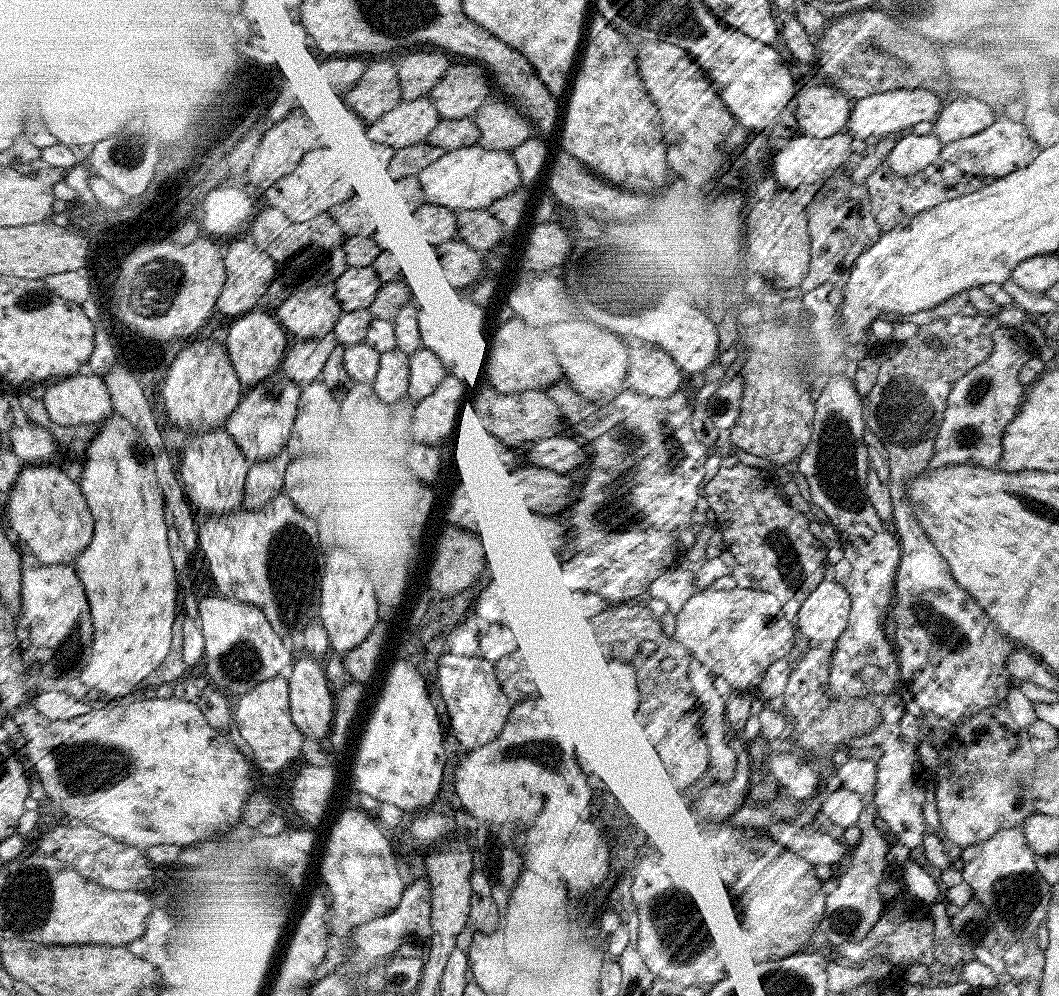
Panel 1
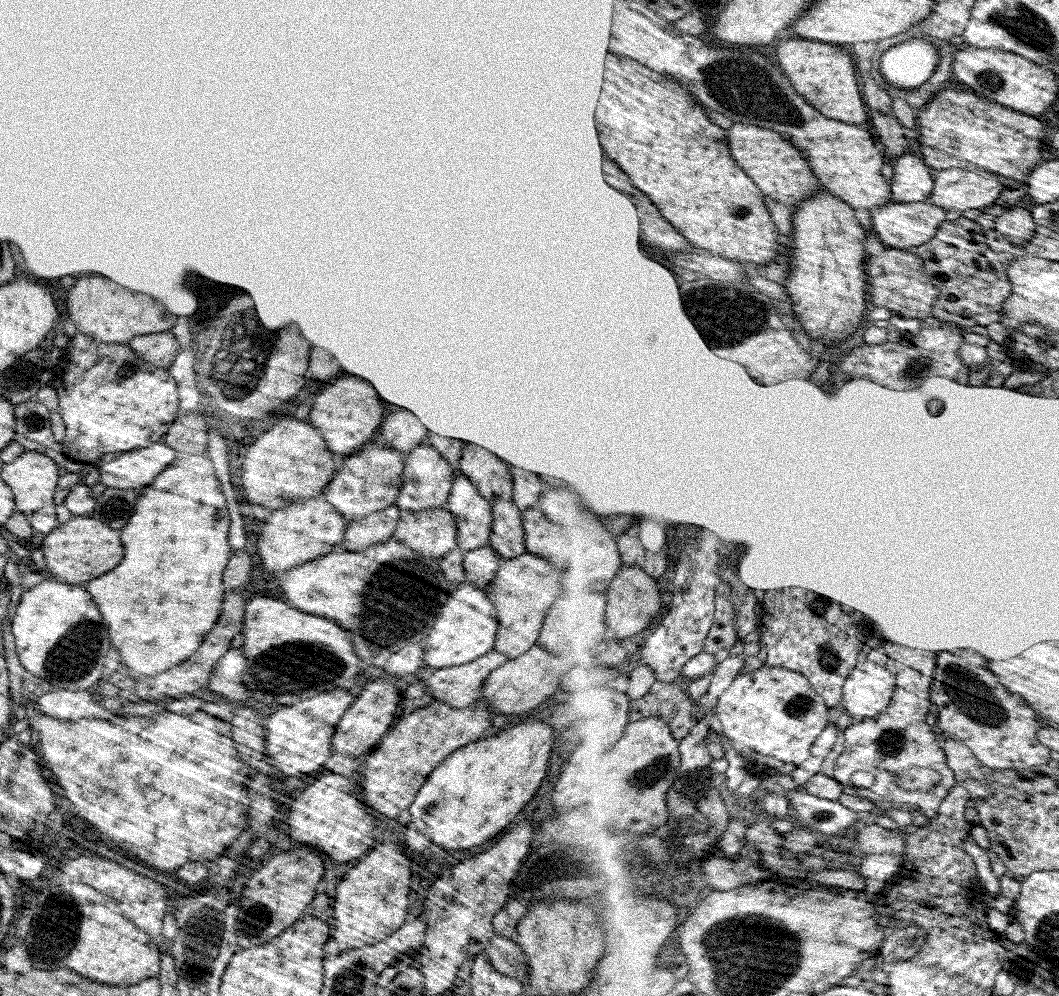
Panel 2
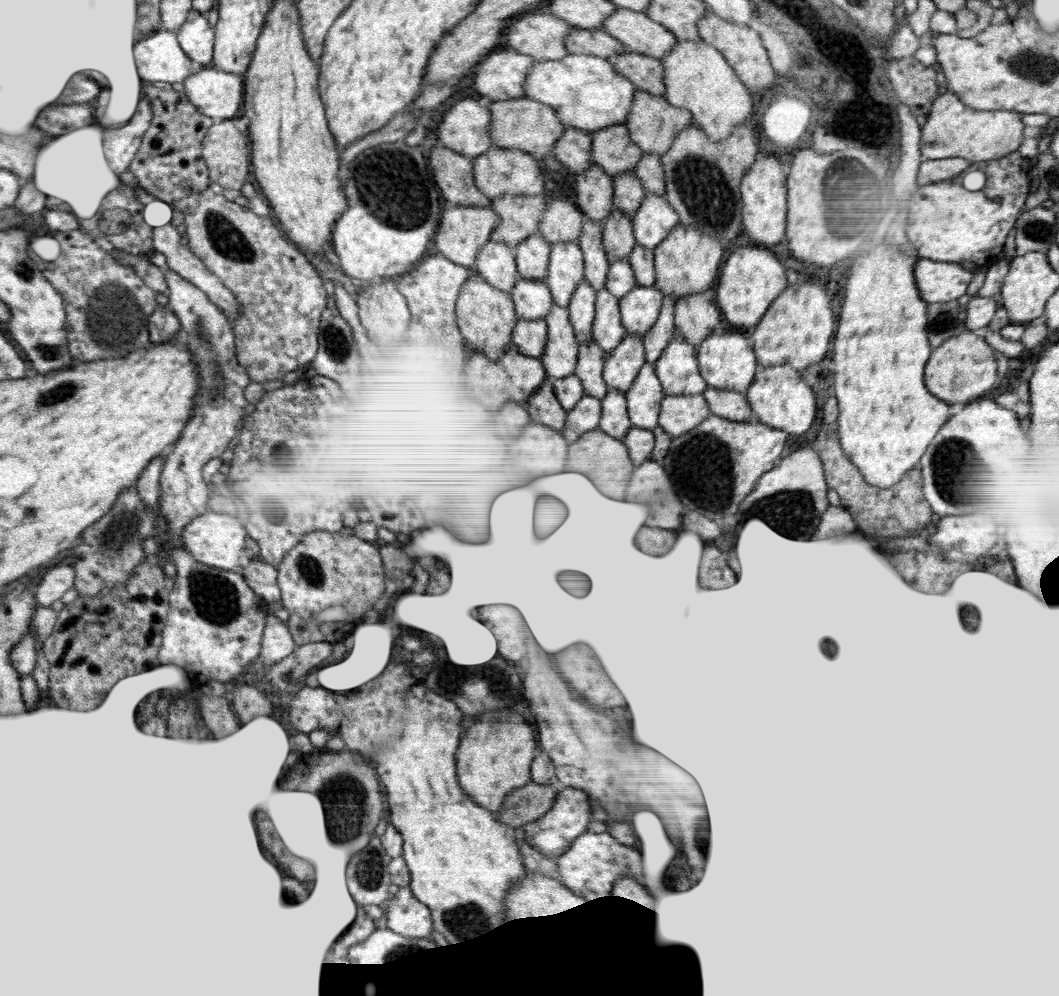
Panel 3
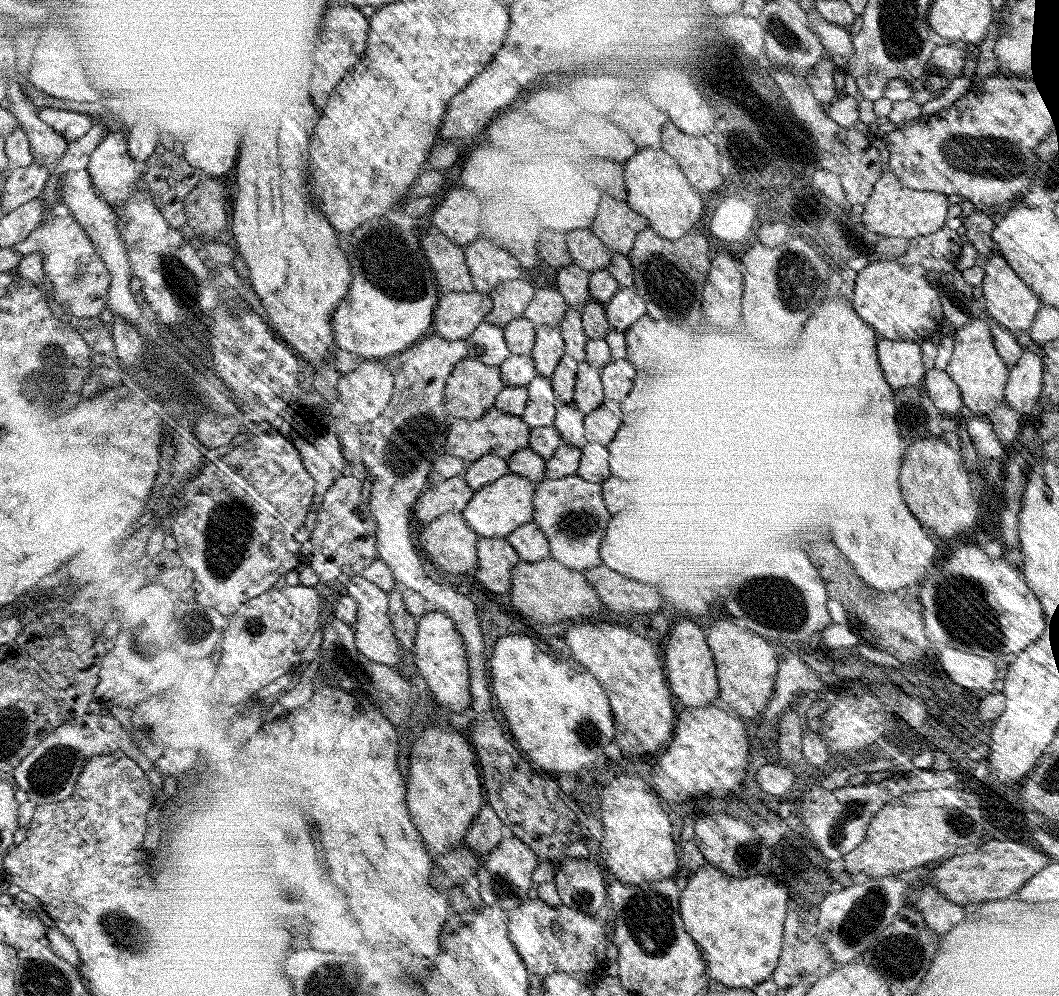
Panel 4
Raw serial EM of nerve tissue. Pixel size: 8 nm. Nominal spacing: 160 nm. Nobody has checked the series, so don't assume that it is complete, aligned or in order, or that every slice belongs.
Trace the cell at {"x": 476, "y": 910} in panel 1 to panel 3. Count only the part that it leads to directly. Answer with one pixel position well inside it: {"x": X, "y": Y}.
{"x": 525, "y": 803}

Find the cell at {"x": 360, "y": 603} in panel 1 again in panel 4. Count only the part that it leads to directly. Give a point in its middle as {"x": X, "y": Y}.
{"x": 628, "y": 548}

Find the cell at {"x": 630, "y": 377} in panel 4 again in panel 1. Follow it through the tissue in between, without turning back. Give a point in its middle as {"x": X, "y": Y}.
{"x": 362, "y": 363}

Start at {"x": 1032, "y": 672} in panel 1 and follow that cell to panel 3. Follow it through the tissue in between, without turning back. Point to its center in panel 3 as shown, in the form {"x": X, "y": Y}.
{"x": 53, "y": 582}

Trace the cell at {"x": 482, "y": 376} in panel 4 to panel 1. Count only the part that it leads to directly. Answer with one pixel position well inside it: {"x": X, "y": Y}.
{"x": 518, "y": 360}

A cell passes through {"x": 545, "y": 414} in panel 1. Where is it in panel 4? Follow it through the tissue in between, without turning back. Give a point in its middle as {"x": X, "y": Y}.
{"x": 493, "y": 434}

